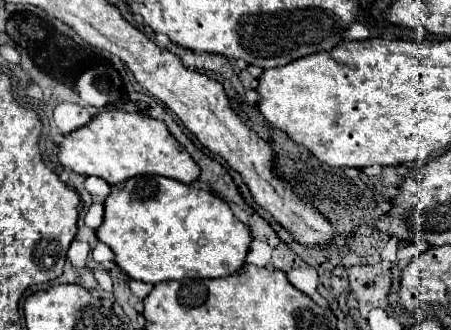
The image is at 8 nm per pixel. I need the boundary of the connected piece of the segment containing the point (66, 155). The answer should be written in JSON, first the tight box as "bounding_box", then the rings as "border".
{"bounding_box":[59,111,201,185],"border":[[[125,111],[99,113],[89,125],[65,135],[59,145],[59,161],[75,173],[103,177],[109,185],[123,183],[137,175],[163,175],[181,183],[193,183],[201,175],[199,165],[161,121]]]}

